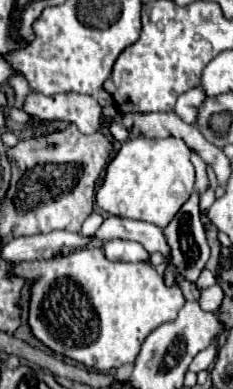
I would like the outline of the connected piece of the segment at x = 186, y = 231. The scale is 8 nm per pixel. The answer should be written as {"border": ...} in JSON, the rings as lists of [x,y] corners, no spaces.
{"border":[[[191,194],[191,198],[181,206],[181,210],[173,216],[173,220],[163,228],[165,240],[171,248],[169,258],[165,260],[167,268],[163,274],[163,280],[167,286],[177,286],[175,274],[181,274],[183,278],[187,278],[189,282],[197,282],[201,270],[205,268],[207,260],[209,260],[209,244],[207,244],[207,236],[203,230],[203,222],[199,220],[199,194]]]}

